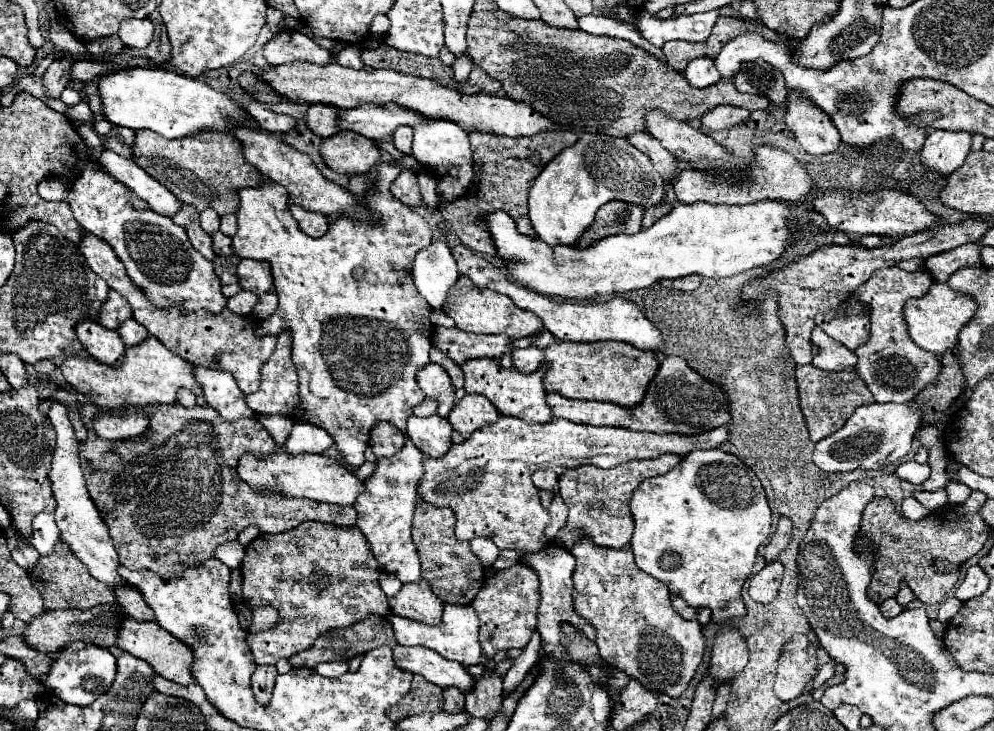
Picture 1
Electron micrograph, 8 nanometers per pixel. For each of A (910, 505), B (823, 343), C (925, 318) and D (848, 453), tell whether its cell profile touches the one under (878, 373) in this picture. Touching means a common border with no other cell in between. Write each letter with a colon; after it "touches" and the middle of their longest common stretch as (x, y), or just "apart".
A: apart
B: touches (857, 358)
C: touches (907, 324)
D: touches (893, 402)

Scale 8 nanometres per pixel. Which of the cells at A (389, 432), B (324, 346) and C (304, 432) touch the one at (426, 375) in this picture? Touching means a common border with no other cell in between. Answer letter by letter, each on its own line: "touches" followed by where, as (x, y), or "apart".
A: apart
B: touches (416, 379)
C: apart

